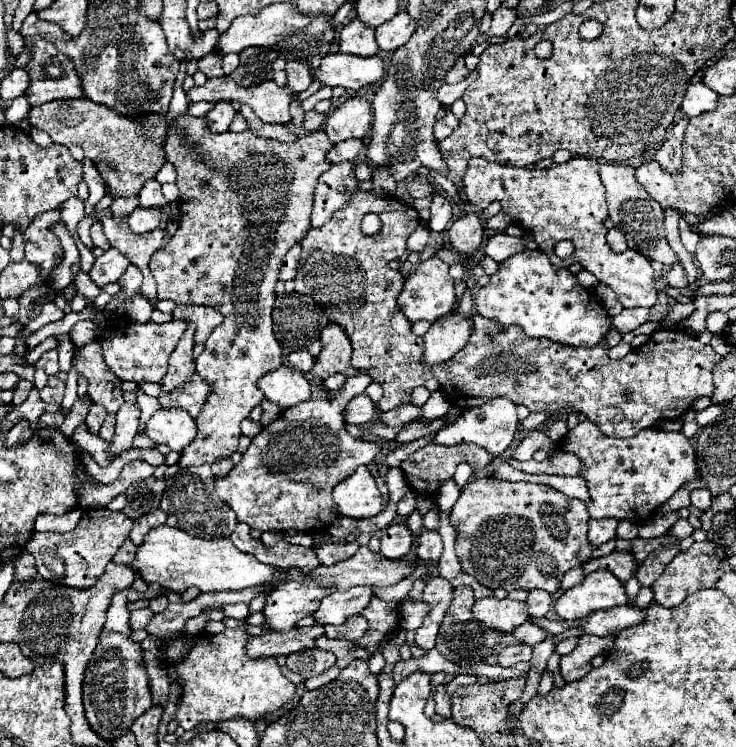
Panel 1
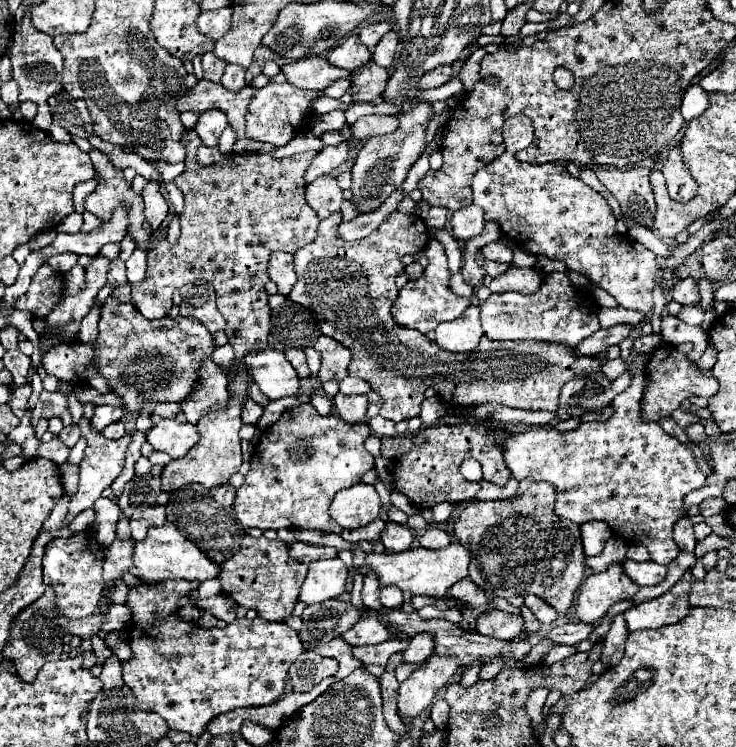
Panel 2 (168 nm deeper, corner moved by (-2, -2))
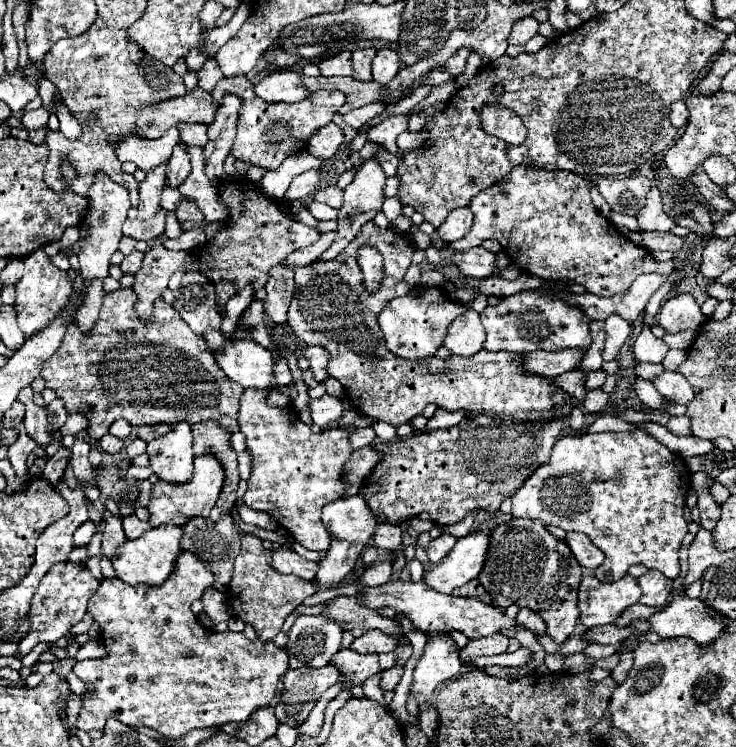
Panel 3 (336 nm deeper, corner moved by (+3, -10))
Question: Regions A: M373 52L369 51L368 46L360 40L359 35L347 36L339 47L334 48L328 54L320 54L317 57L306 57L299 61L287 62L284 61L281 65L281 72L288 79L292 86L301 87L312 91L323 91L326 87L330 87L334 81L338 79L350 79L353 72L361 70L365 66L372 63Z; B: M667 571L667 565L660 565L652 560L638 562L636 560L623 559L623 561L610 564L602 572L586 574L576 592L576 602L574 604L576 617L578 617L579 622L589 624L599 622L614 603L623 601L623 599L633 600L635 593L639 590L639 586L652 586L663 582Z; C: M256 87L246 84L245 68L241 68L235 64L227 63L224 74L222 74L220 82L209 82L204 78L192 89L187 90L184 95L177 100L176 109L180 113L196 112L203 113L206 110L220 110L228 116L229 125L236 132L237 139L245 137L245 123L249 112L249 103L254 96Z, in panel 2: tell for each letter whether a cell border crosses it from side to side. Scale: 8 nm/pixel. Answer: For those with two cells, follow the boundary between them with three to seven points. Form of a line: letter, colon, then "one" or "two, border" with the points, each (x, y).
A: two, border (324, 55), (329, 62), (336, 66), (353, 71)
B: two, border (620, 562), (619, 564), (623, 572), (639, 585)
C: two, border (218, 82), (221, 82), (230, 90), (239, 90), (246, 84)

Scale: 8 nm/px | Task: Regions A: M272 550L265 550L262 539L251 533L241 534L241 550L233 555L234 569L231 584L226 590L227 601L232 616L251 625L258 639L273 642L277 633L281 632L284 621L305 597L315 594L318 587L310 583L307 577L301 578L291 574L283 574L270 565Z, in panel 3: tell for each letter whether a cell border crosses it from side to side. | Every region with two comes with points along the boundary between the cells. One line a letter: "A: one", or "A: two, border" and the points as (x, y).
A: one

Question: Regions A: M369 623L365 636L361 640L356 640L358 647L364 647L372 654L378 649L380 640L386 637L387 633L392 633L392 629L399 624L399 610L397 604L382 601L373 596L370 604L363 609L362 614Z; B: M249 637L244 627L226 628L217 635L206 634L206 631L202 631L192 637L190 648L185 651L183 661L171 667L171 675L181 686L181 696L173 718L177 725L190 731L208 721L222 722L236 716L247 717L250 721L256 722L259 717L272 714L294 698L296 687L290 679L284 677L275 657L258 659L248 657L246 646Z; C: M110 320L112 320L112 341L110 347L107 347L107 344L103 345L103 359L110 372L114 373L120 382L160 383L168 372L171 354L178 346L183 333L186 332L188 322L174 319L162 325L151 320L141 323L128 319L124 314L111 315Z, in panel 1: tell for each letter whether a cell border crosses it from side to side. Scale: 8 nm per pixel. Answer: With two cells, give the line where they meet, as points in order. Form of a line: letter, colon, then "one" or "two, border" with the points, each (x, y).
A: one
B: one
C: one

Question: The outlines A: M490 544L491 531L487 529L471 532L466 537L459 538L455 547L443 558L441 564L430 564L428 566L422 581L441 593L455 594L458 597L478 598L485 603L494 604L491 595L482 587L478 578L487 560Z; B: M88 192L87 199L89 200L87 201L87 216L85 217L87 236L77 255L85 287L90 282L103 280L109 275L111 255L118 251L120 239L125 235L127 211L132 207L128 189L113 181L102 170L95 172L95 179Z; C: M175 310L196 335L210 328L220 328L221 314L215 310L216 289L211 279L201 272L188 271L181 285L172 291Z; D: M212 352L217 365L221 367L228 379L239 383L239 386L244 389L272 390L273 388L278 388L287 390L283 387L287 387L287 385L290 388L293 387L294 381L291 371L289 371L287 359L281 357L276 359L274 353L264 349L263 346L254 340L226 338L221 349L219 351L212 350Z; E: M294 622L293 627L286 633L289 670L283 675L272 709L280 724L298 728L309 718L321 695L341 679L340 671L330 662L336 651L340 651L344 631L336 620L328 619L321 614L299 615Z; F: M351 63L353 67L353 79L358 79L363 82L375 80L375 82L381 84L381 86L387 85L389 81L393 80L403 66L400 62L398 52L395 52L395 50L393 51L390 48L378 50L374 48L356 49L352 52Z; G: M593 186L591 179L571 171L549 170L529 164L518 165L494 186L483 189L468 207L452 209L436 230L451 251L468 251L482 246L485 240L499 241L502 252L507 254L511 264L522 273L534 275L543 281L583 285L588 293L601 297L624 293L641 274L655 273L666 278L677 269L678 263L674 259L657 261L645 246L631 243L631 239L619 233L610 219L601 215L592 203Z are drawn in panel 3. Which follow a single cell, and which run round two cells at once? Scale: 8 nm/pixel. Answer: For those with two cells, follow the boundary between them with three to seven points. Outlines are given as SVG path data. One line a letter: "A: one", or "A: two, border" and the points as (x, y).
A: two, border (478, 578), (471, 579), (457, 586), (452, 593)
B: one
C: one
D: two, border (275, 358), (273, 374), (277, 387)
E: two, border (329, 664), (325, 664), (322, 667), (289, 669)
F: two, border (377, 50), (371, 63), (373, 79)
G: two, border (468, 205), (473, 216), (471, 226), (461, 238), (454, 240), (448, 246)

